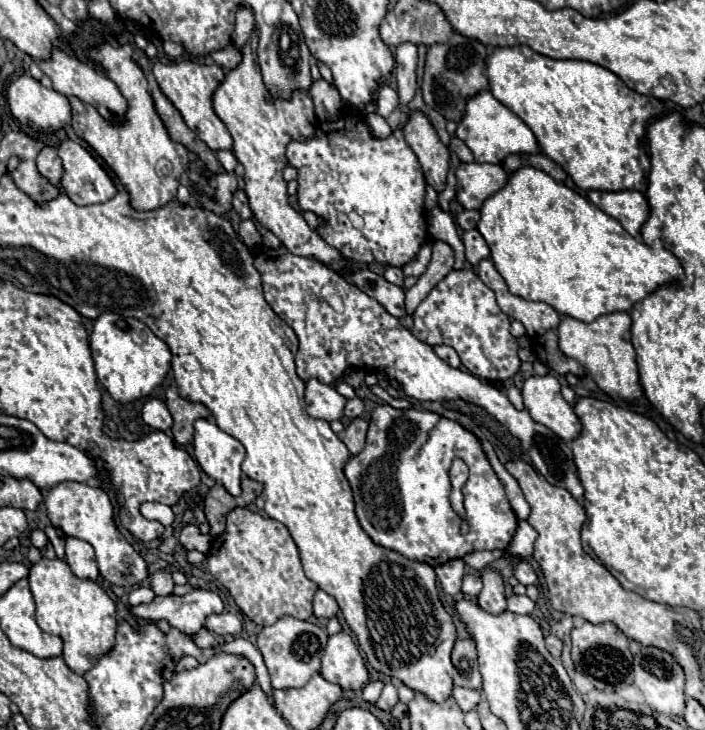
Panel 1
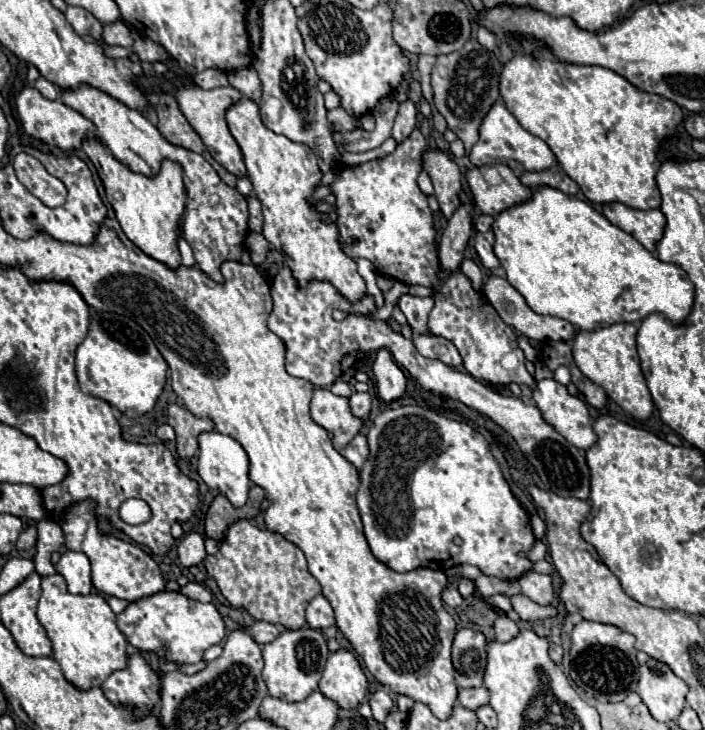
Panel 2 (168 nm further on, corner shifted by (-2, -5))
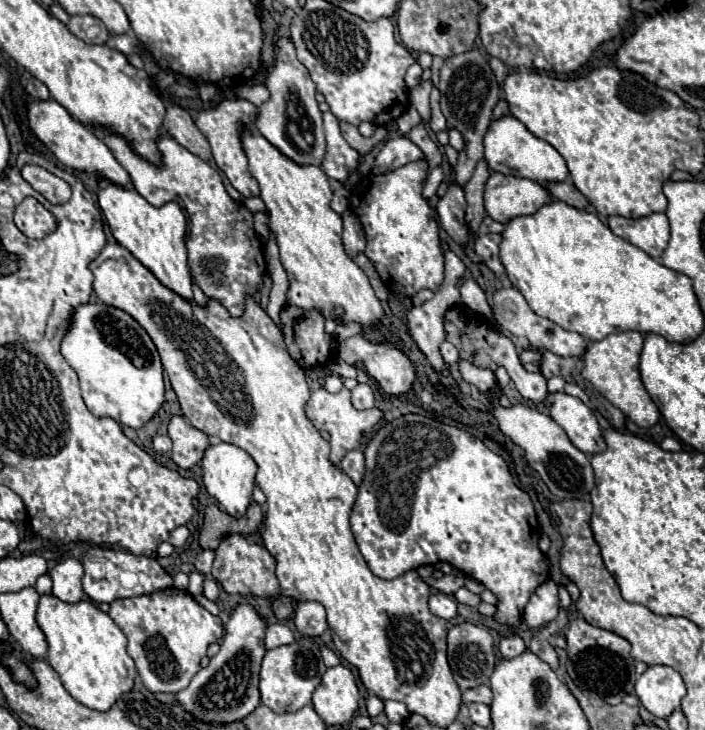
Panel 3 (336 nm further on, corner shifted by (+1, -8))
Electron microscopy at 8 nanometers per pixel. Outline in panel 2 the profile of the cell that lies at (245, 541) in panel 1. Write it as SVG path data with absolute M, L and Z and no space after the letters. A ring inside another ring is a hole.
M246 518L230 526L226 538L220 542L218 554L206 556L204 566L234 608L244 608L254 620L280 624L290 630L306 626L306 606L320 594L320 584L306 568L304 552L282 534L262 530Z

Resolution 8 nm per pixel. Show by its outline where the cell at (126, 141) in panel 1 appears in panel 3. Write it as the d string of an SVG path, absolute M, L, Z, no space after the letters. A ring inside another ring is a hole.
M99 181L97 193L99 193L99 207L119 245L131 251L131 255L137 261L141 261L167 289L171 289L173 293L177 293L187 301L193 301L191 275L187 267L187 247L183 241L187 219L179 209L179 205L167 203L163 207L153 207L135 189L117 187L109 181Z

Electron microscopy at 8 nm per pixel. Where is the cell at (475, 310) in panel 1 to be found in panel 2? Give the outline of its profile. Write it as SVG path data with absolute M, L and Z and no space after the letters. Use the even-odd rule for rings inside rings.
M460 270L450 274L434 292L434 308L428 318L428 334L442 336L450 340L462 360L468 374L476 380L488 384L526 384L532 386L534 378L528 374L524 362L524 352L518 348L516 332L500 318L500 314L490 306L486 296L478 292L466 274Z

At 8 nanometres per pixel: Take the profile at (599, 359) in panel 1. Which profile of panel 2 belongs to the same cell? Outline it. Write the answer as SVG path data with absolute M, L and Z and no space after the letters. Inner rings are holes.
M612 324L600 330L578 330L572 338L572 358L580 372L594 384L602 386L606 394L630 416L638 420L648 420L654 408L650 390L646 386L644 374L640 370L640 360L636 352L636 332L634 324Z

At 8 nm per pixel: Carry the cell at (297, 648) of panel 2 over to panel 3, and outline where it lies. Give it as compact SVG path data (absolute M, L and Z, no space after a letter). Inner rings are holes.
M299 637L291 645L267 651L263 657L261 681L259 681L261 703L267 705L273 713L291 713L299 711L305 705L311 705L311 695L315 687L321 683L325 669L327 667L323 665L321 651L311 637Z

